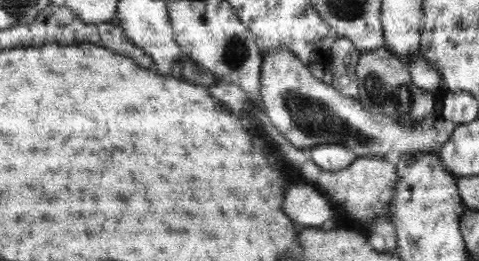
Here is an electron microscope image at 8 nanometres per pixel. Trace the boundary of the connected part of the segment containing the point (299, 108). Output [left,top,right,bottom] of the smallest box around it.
[260,48,457,165]

